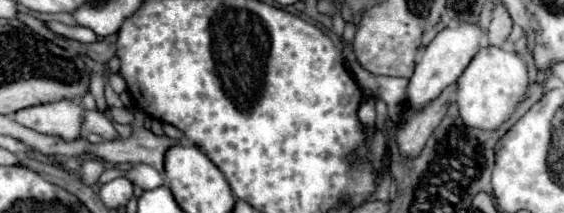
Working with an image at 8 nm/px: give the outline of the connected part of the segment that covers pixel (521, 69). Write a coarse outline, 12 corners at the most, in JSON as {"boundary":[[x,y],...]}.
{"boundary":[[483,47],[457,105],[465,125],[493,131],[529,91],[513,51]]}

